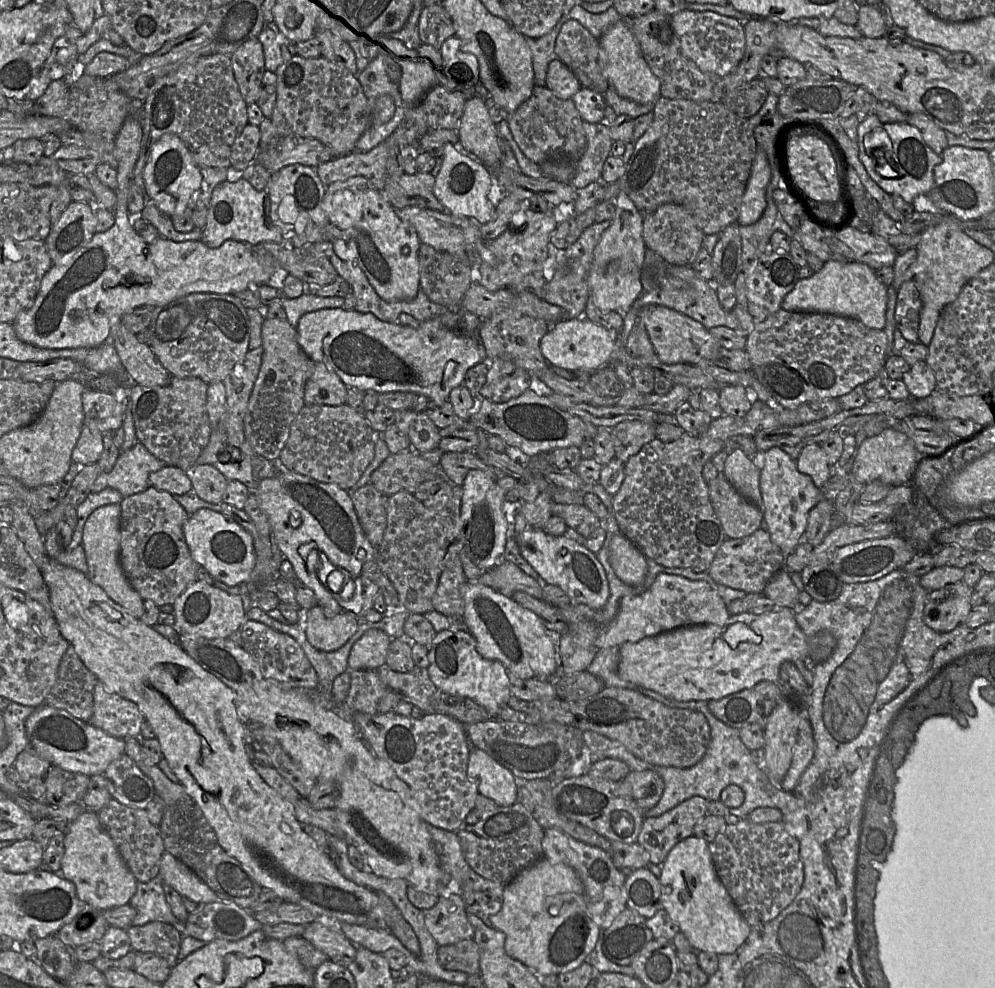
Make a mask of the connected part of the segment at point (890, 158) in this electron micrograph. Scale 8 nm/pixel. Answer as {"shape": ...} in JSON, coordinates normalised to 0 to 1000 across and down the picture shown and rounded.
{"shape":[[[873,114],[862,127],[861,145],[863,160],[874,179],[891,195],[904,197],[917,207],[924,197],[931,197],[939,186],[939,172],[946,164],[946,156],[939,154],[930,144],[926,134],[912,123],[887,124],[879,114]]]}

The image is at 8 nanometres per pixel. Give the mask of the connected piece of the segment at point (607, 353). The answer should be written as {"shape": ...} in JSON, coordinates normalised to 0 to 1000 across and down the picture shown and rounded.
{"shape":[[[569,322],[558,327],[543,345],[545,359],[554,368],[571,376],[598,377],[617,366],[619,357],[619,338],[587,322]]]}

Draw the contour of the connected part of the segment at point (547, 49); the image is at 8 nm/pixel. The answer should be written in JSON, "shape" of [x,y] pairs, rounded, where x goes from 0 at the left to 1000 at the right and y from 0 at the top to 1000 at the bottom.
{"shape":[[[566,15],[560,25],[546,36],[529,35],[529,41],[534,50],[538,85],[549,86],[552,64],[559,59],[558,44],[566,24],[572,20],[572,15]]]}

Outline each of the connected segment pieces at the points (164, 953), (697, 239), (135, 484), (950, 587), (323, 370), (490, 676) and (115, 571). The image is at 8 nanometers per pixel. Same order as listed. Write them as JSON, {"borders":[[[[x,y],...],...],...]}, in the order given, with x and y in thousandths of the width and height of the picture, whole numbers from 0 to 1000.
{"borders":[[[[154,932],[142,937],[133,936],[127,943],[133,962],[155,965],[168,972],[172,979],[179,974],[184,946],[172,935]]],[[[667,206],[659,214],[646,219],[646,241],[649,252],[658,255],[673,268],[693,268],[705,253],[708,239],[694,216],[680,206]]],[[[138,448],[132,454],[122,456],[114,475],[109,479],[102,478],[91,497],[98,499],[114,494],[124,503],[145,498],[151,493],[151,480],[166,472],[145,450]]],[[[969,589],[953,591],[932,601],[928,629],[937,638],[954,640],[968,632],[975,619],[977,595]]],[[[318,367],[306,391],[306,407],[310,410],[343,410],[348,408],[349,396],[350,392],[335,374]]],[[[455,634],[438,640],[431,654],[430,666],[430,681],[440,698],[472,706],[486,716],[494,726],[499,726],[511,714],[515,702],[509,676],[502,669],[484,665],[478,656],[476,645],[468,637]]],[[[121,509],[103,512],[93,517],[87,525],[83,537],[82,552],[88,572],[88,584],[94,591],[102,594],[112,607],[123,613],[135,626],[142,627],[145,607],[131,592],[120,568],[121,528]]]]}

